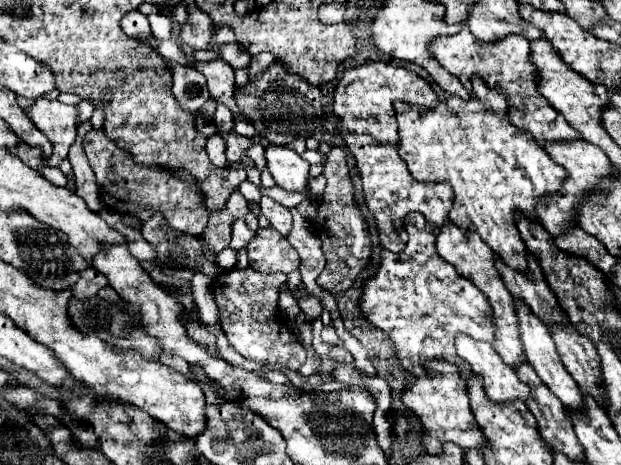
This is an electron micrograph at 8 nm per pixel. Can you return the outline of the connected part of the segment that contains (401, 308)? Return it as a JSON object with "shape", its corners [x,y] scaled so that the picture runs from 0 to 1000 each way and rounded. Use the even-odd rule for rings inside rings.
{"shape":[[[657,460],[651,482],[660,508],[657,529],[644,546],[622,538],[615,542],[615,563],[605,594],[593,602],[583,624],[583,680],[593,697],[615,710],[634,735],[638,761],[657,800],[683,809],[683,778],[721,774],[734,783],[747,809],[750,778],[734,761],[731,727],[747,714],[757,727],[795,735],[789,649],[754,598],[741,594],[725,563],[709,555],[699,529],[702,508],[689,499],[680,460]]]}

